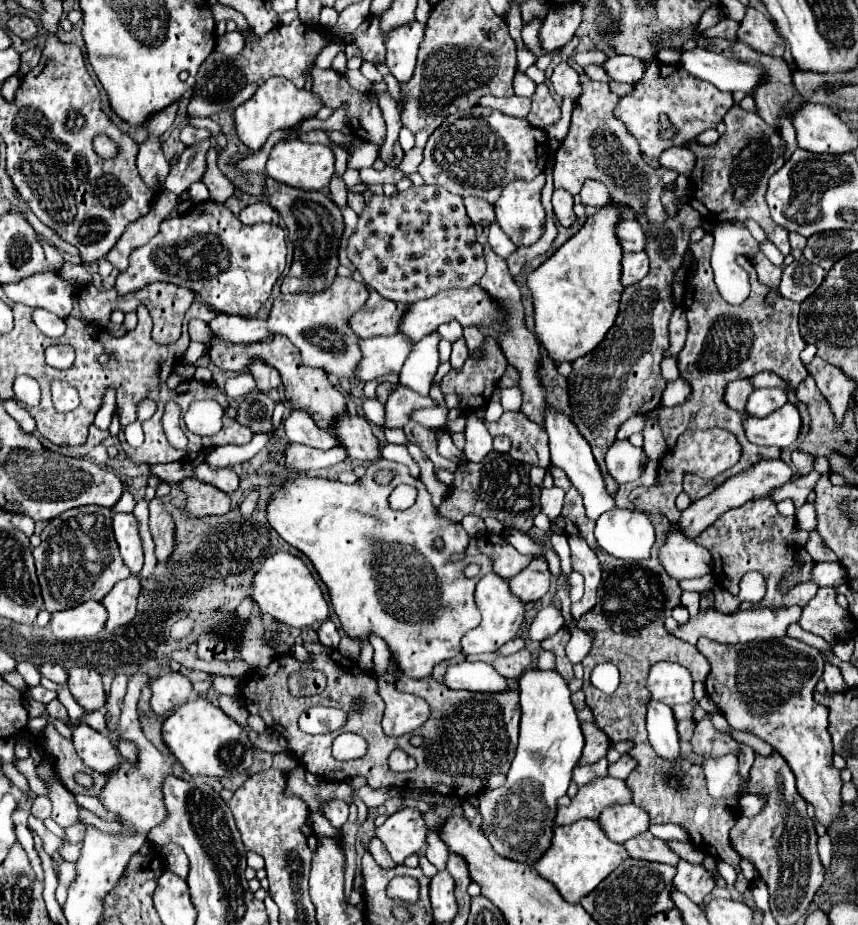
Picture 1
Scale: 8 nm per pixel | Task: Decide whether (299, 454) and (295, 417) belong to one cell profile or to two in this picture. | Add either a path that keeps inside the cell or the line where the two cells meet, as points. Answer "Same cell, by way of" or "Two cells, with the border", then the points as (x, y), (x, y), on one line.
Two cells, with the border (290, 443), (305, 444), (306, 446), (313, 446), (314, 448), (324, 450), (329, 450), (330, 448), (338, 446)

